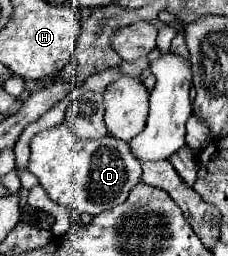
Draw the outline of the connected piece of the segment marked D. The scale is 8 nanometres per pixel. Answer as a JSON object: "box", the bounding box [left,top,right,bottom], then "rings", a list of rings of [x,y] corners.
{"box":[29,123,143,215],"rings":[[[65,123],[45,129],[31,139],[29,171],[37,175],[49,199],[65,205],[69,211],[77,209],[89,215],[97,215],[123,203],[129,191],[141,181],[143,173],[141,163],[129,155],[127,143],[121,143],[111,135],[95,141],[81,141],[73,131],[69,131],[69,127],[65,127]]]}

